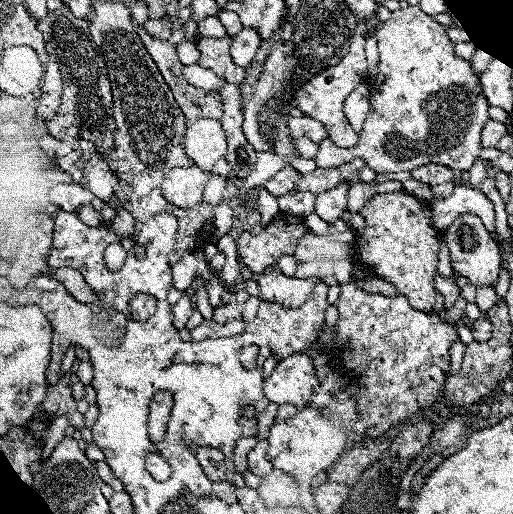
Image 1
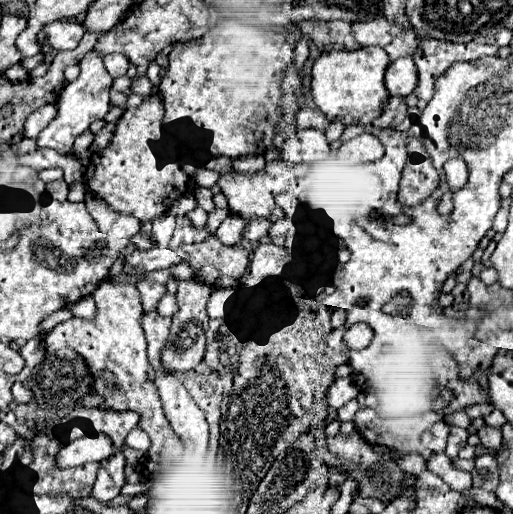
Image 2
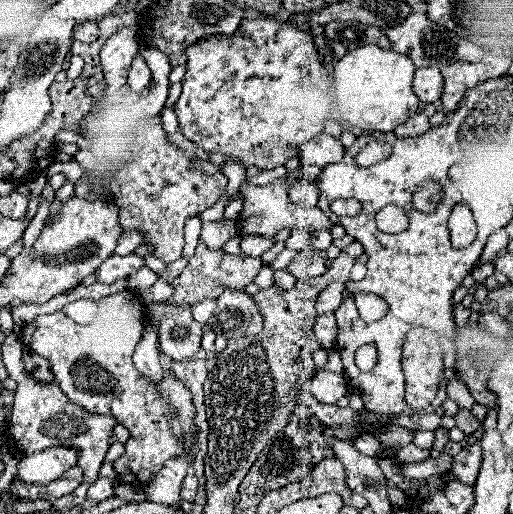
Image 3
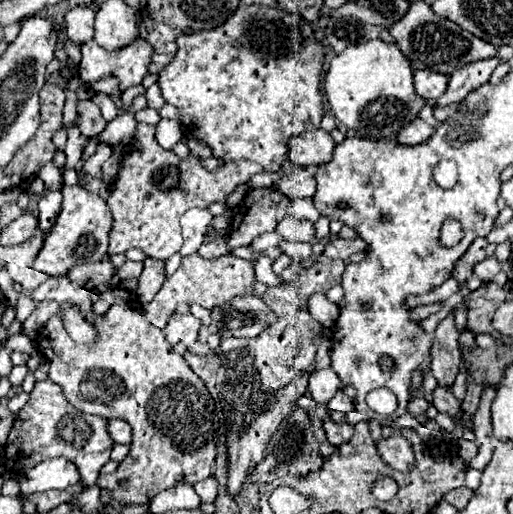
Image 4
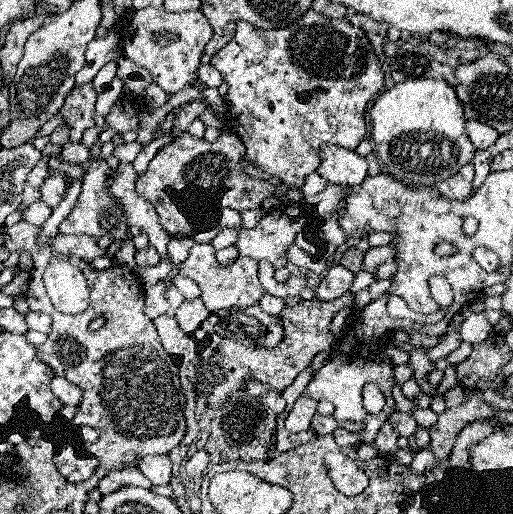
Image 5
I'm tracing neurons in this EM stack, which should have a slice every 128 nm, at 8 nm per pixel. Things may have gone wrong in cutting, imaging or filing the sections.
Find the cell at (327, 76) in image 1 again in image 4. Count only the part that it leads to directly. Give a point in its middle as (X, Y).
(131, 373)

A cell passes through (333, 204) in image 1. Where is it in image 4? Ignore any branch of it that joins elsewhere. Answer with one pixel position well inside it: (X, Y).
(89, 276)

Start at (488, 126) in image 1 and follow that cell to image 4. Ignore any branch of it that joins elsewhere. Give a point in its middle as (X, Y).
(8, 212)

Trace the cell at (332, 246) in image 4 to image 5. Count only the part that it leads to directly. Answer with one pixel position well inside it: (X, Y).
(353, 262)

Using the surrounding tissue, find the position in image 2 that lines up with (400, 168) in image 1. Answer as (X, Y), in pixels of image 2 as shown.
(77, 216)

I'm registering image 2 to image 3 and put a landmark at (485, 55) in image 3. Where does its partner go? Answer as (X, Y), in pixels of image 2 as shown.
(470, 51)

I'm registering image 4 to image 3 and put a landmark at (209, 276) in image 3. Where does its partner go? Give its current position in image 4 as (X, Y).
(199, 273)

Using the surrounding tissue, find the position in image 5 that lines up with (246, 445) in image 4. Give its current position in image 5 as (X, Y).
(197, 433)

